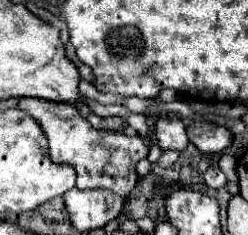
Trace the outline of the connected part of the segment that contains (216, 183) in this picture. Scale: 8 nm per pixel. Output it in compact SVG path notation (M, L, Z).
M209 166L207 168L207 172L203 174L203 178L205 178L205 184L207 186L211 186L211 188L221 188L221 186L225 186L225 174L219 170L219 166Z

